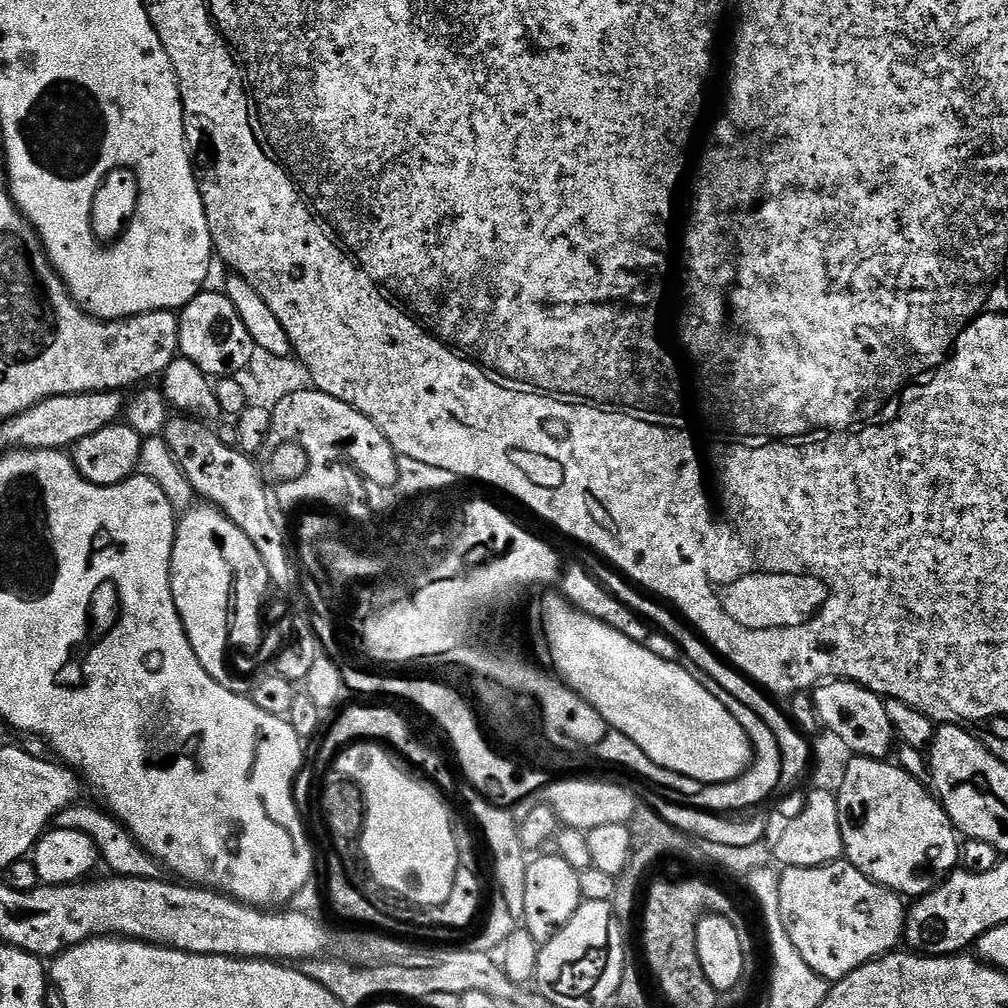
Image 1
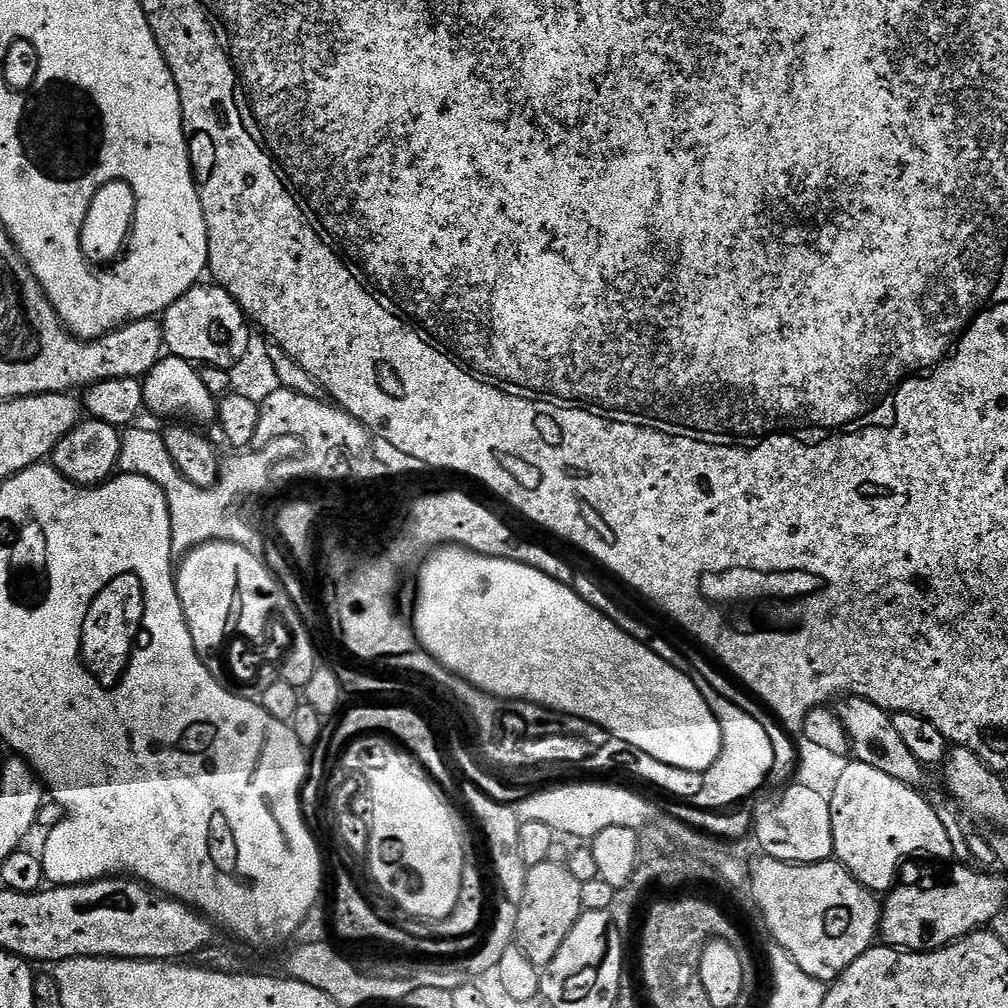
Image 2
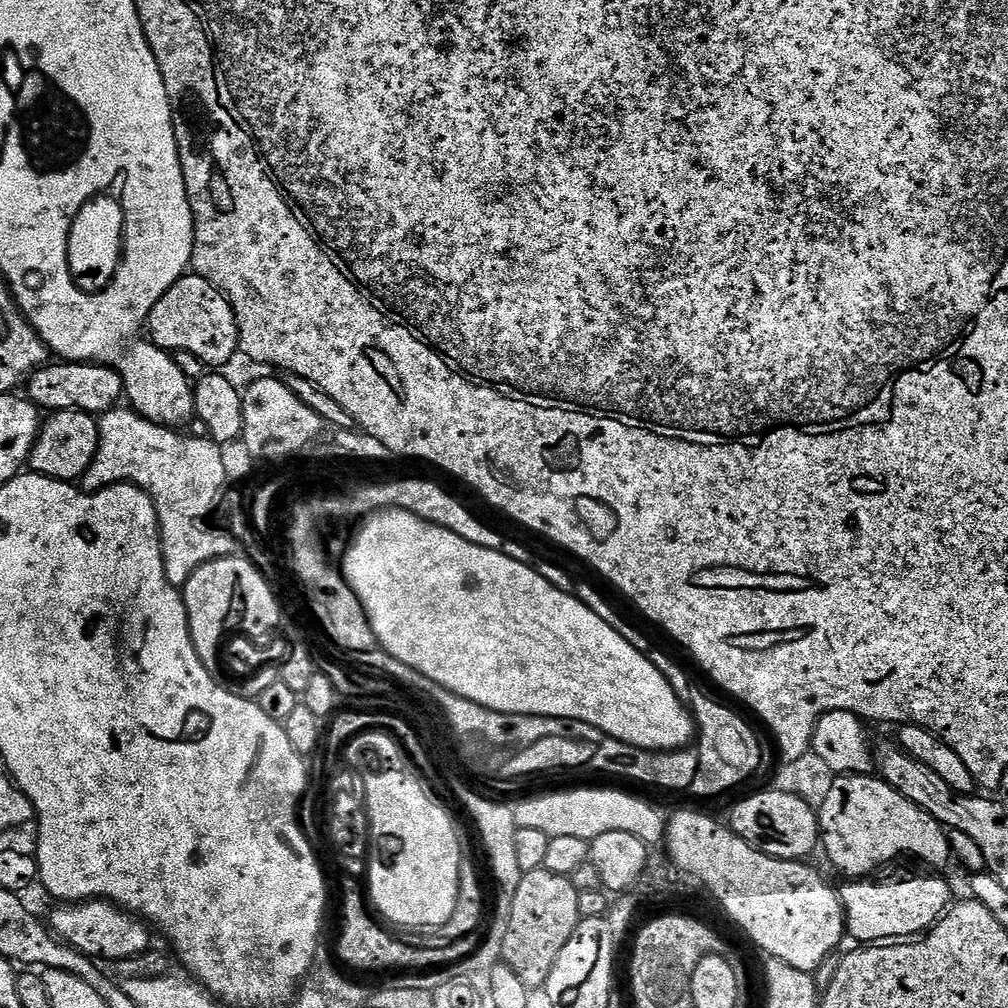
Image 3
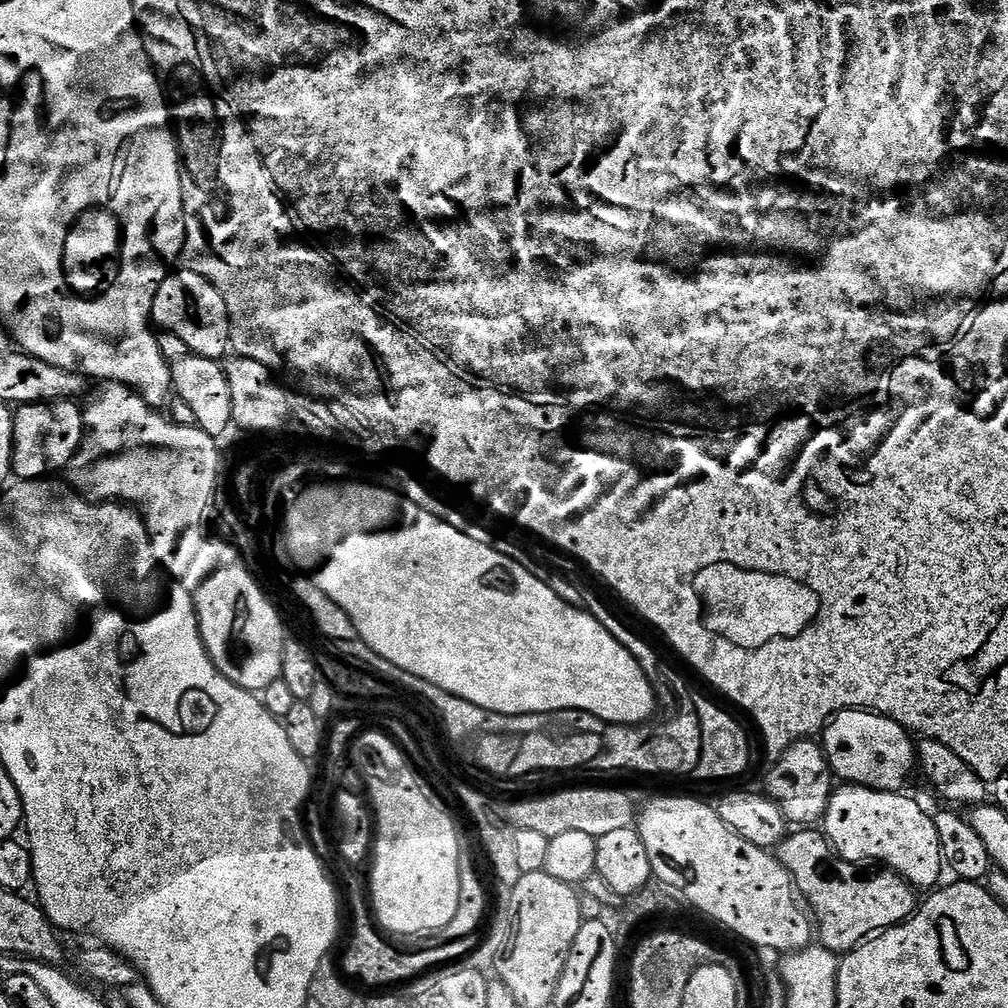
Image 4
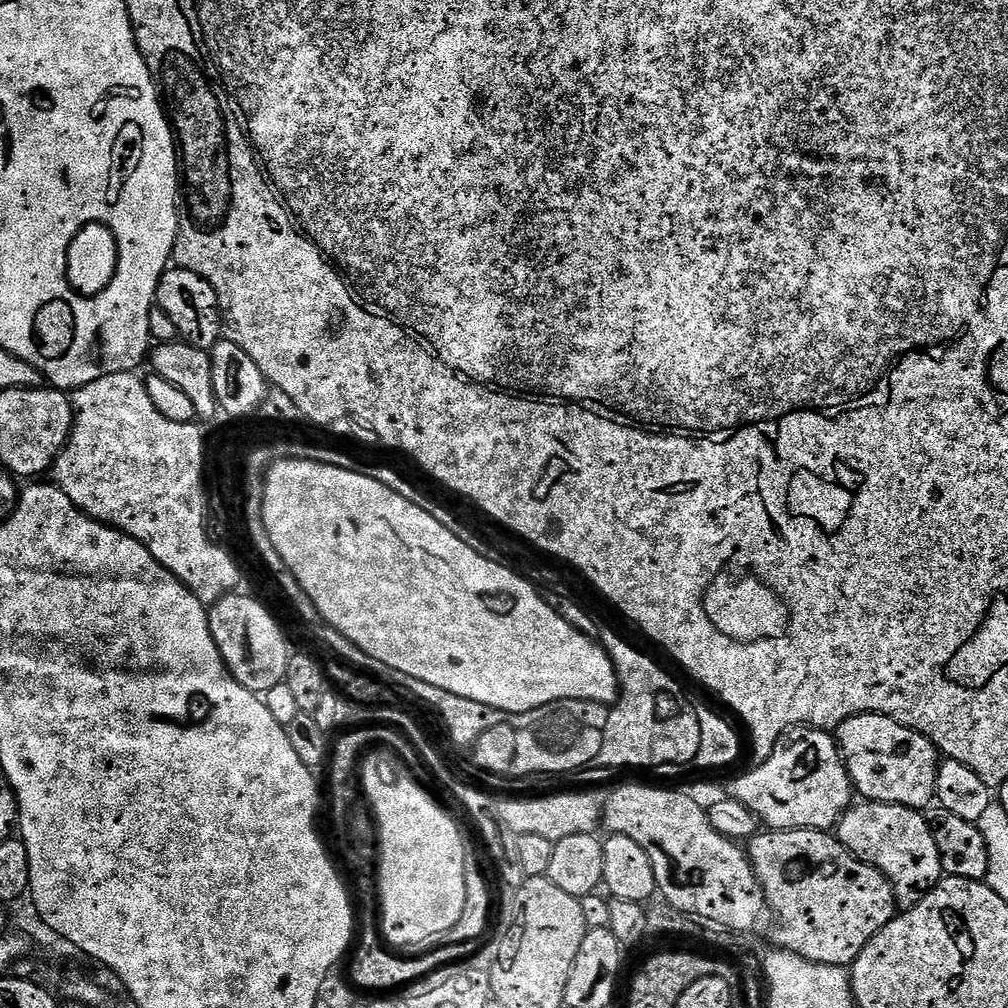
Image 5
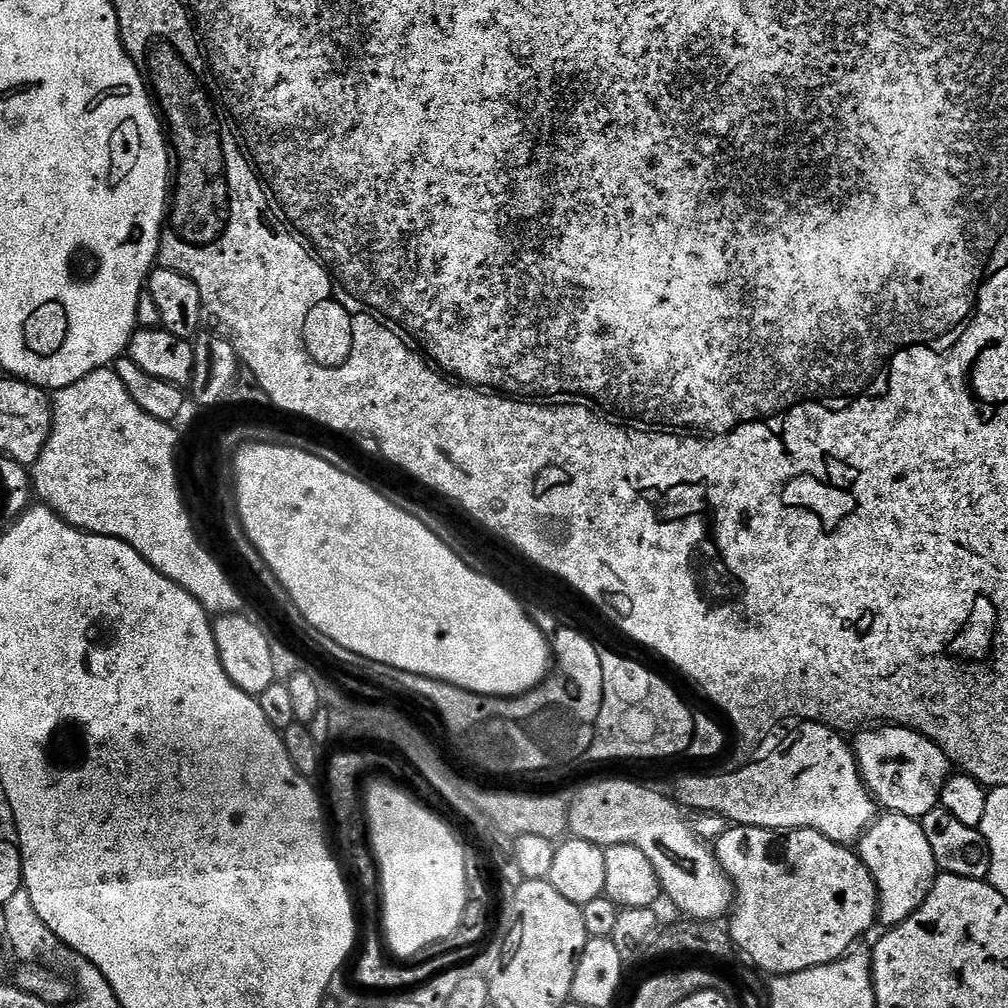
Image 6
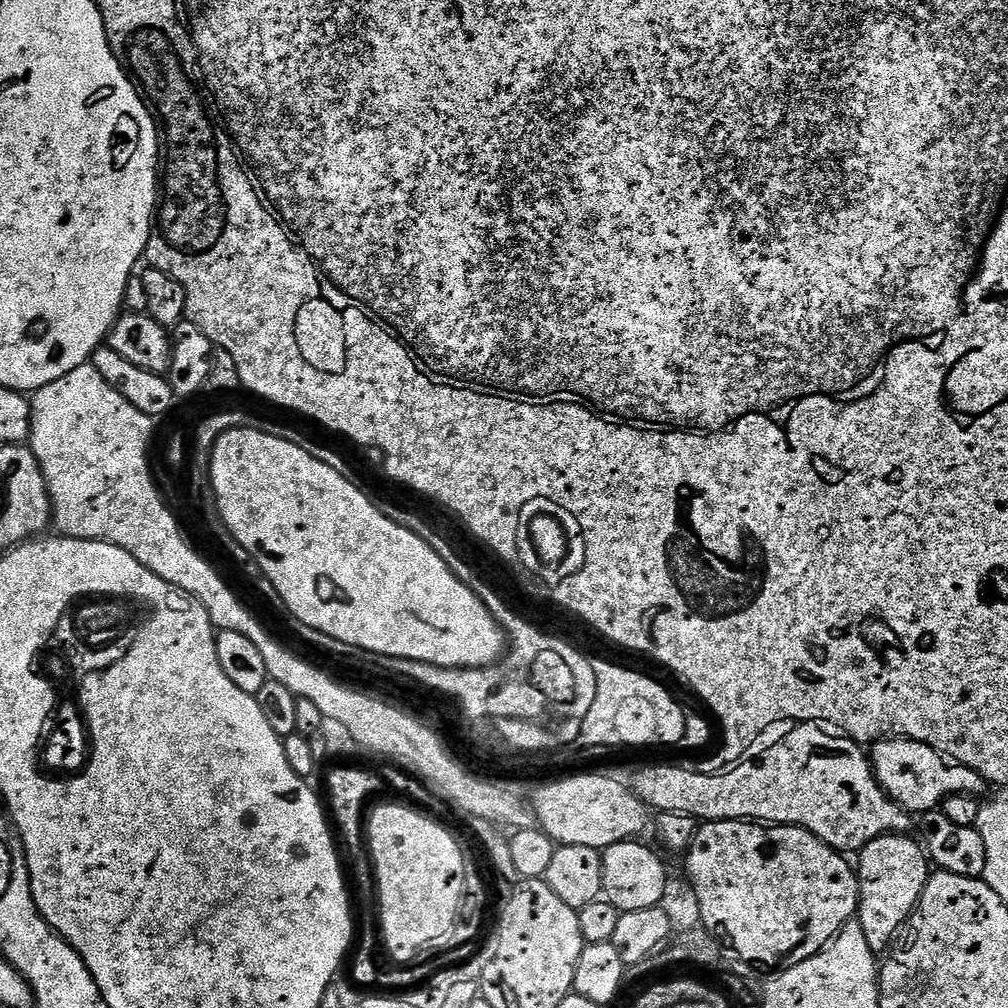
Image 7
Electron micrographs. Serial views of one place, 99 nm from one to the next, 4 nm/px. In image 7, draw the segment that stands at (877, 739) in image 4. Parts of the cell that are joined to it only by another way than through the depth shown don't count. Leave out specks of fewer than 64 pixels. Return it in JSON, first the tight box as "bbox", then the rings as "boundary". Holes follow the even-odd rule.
{"bbox":[870,738,986,814],"boundary":[[[893,738],[881,740],[870,748],[872,770],[876,774],[876,781],[880,783],[884,793],[900,805],[908,809],[909,813],[927,814],[939,809],[950,796],[981,796],[986,789],[986,782],[982,774],[970,770],[970,766],[960,764],[956,760],[945,756],[943,752],[934,750],[917,740]]]}

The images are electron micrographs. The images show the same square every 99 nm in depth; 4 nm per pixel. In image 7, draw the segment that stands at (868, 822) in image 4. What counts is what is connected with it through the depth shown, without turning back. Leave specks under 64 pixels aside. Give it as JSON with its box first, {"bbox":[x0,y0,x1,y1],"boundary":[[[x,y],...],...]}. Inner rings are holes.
{"bbox":[858,834,930,954],"boundary":[[[908,834],[879,836],[858,853],[860,877],[860,906],[858,919],[866,932],[866,939],[876,954],[887,953],[900,927],[909,923],[920,903],[920,895],[928,885],[930,857],[923,843],[915,844]]]}

